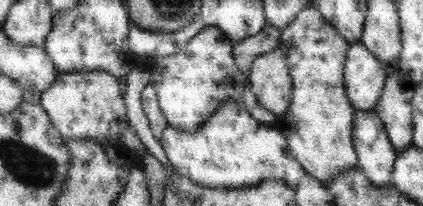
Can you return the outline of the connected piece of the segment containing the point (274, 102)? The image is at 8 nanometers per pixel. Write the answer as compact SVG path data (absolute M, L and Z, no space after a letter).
M277 47L258 55L247 79L259 104L278 116L279 121L288 111L293 96L292 80L282 50Z

